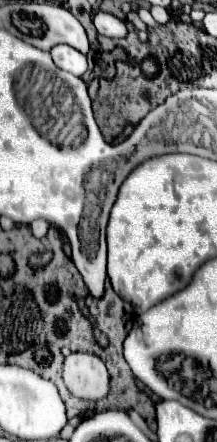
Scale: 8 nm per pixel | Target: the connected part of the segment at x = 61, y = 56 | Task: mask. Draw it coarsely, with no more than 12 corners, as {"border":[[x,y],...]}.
{"border":[[66,44],[52,48],[58,68],[82,76],[86,56]]}

